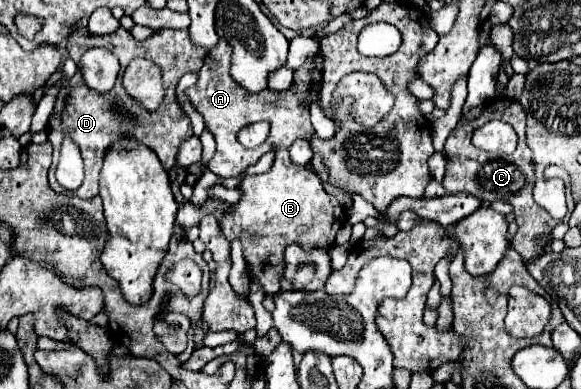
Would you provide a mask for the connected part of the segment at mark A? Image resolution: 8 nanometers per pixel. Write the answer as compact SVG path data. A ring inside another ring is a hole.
M220 39L218 45L208 51L204 67L198 71L198 83L190 87L186 93L192 101L192 105L204 115L206 127L216 139L216 155L210 159L208 169L216 173L218 177L236 177L240 175L248 165L254 165L264 153L270 149L290 147L296 139L310 141L314 135L314 127L310 123L310 111L308 105L302 101L304 95L308 95L312 85L312 69L314 69L314 57L308 57L306 63L294 71L294 83L288 91L272 91L262 89L258 93L246 91L242 85L238 85L230 75L230 63L232 63L232 45L226 39ZM256 121L268 121L270 123L270 135L268 139L258 145L256 149L246 149L238 143L236 135L242 127L256 123Z

